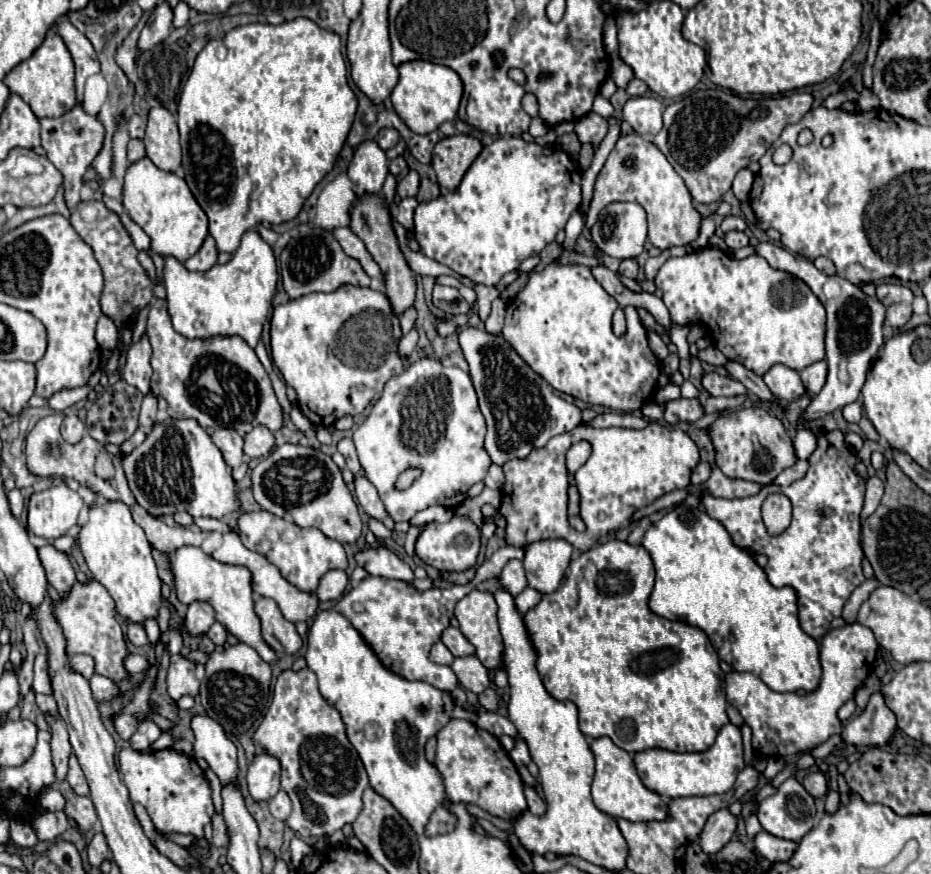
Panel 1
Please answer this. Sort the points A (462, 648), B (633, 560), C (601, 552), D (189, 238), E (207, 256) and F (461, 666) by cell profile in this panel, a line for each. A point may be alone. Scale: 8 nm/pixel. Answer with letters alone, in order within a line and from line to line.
A
B C
D
E
F

